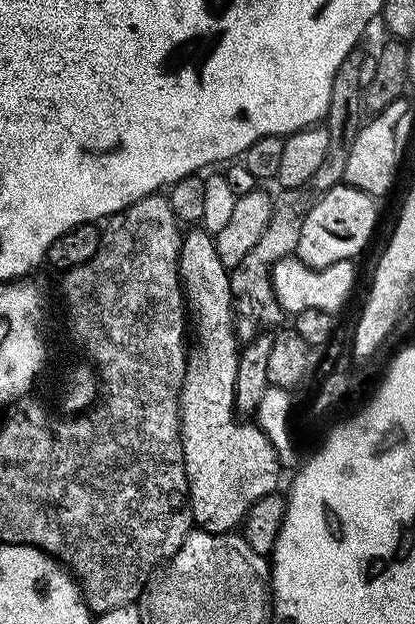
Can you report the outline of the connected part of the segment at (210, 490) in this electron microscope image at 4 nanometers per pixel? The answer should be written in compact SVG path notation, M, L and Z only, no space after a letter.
M200 227L193 229L184 234L181 238L181 250L179 251L179 259L177 260L177 271L179 274L180 284L183 286L183 297L193 308L193 317L197 320L197 354L192 354L191 360L188 362L185 371L185 381L181 385L181 442L183 443L183 463L185 464L185 474L187 475L187 487L189 488L189 511L191 521L196 528L207 531L208 533L228 533L236 530L243 522L246 511L258 502L259 499L265 498L267 494L274 493L278 490L279 483L279 457L277 450L274 448L270 439L262 432L258 424L253 425L237 425L237 412L234 403L234 387L235 377L238 375L238 355L240 353L239 339L235 326L235 307L232 303L232 293L230 291L229 270L225 264L219 259L219 255L215 251L215 239L210 233L206 233Z

